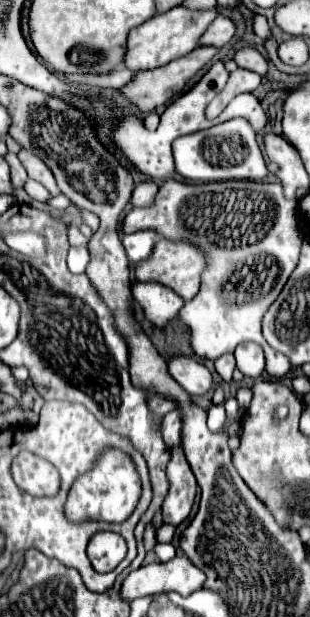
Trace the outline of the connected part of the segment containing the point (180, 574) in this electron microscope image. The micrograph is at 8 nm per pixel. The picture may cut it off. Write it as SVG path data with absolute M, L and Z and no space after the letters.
M177 555L167 563L141 565L137 571L131 571L121 585L119 597L133 601L137 597L159 595L175 591L181 597L201 589L205 583L205 573L197 569L185 555Z

